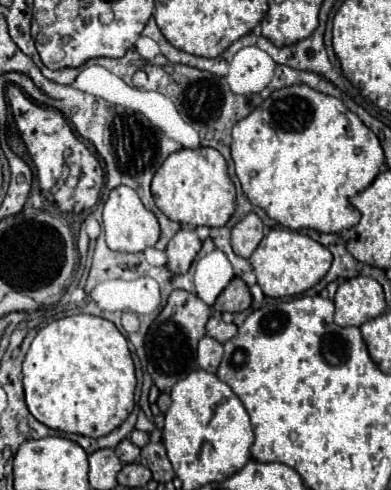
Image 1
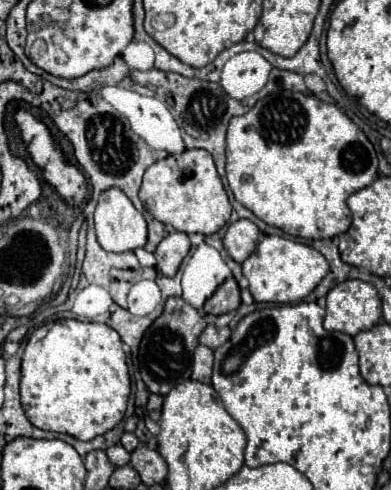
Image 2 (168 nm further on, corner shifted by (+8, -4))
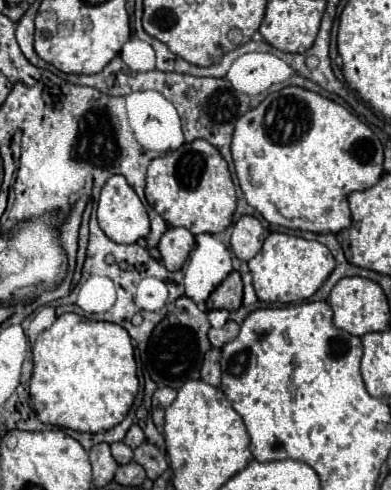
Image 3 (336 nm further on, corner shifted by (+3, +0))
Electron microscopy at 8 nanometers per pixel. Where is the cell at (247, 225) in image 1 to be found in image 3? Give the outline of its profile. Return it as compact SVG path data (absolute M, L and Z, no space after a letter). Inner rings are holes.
M245 215L233 225L233 235L231 235L231 249L237 259L249 261L253 259L263 245L263 225L259 219Z

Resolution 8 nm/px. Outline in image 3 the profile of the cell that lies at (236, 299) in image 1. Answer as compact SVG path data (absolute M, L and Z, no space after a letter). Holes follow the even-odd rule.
M231 271L229 277L209 295L207 309L227 309L235 311L241 307L243 301L243 283L237 271Z

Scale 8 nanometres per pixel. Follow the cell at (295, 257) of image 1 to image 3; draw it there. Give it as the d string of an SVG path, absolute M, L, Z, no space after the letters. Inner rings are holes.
M271 233L261 251L249 261L255 293L265 303L290 304L309 299L325 283L333 267L335 259L323 243L307 241L289 233Z

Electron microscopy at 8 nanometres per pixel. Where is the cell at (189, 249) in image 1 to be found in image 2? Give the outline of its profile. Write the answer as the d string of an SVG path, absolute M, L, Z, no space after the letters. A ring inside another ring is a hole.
M172 231L168 233L160 245L156 247L154 255L158 259L158 269L166 275L166 277L174 277L180 263L184 261L184 257L188 255L190 251L190 239L186 233L180 233L180 231Z

